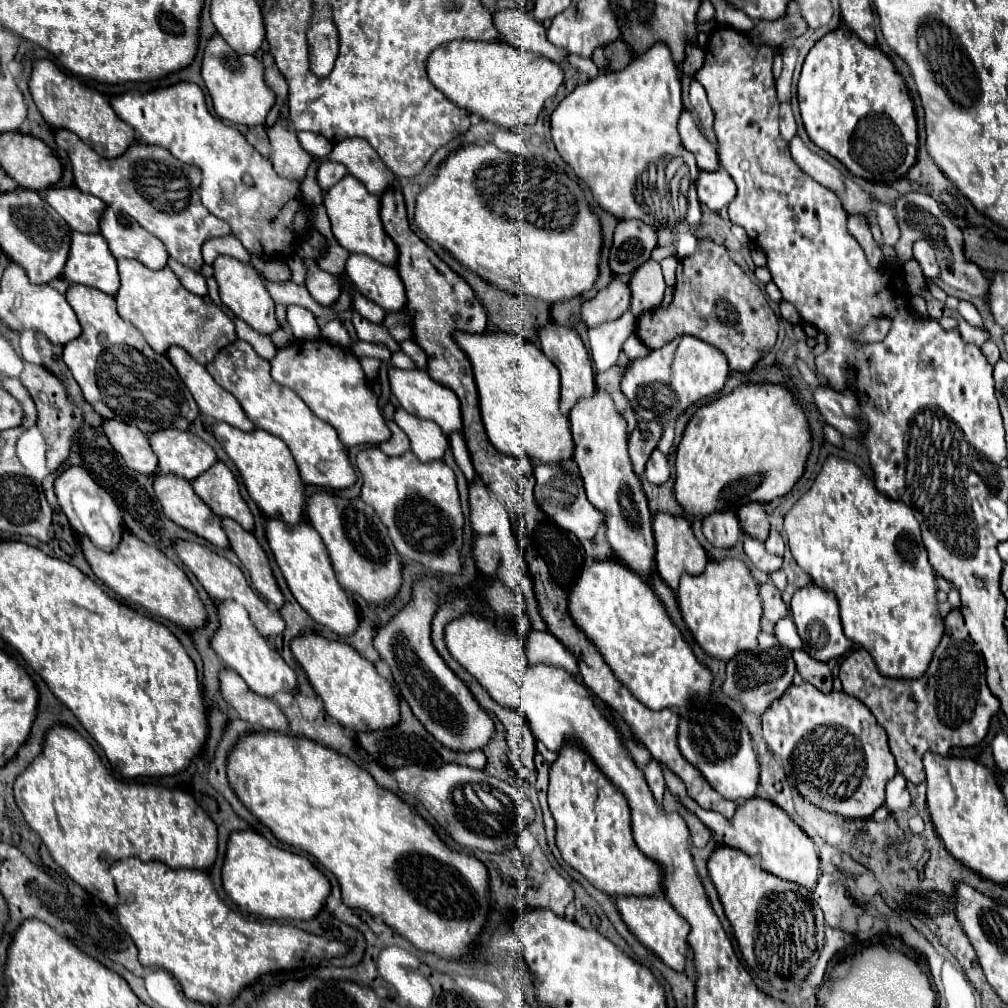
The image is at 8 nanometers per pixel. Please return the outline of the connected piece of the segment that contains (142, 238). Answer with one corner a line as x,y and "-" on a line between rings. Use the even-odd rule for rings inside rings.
116,206
109,207
116,209
121,215
129,216
122,218
112,208
106,208
100,222
100,232
108,240
114,258
132,258
152,270
162,270
168,264
168,252
162,240
142,228
130,214
122,212

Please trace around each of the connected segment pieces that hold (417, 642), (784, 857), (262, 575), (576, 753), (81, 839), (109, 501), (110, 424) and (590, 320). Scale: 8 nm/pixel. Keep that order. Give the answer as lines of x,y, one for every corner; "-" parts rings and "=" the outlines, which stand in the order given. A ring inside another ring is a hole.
428,578
428,584
416,584
412,602
376,632
374,646
380,658
388,662
402,698
440,744
462,752
484,748
494,736
494,724
472,698
468,688
464,688
464,682
444,664
430,640
432,612
440,606
444,596
450,596
456,590
440,584
436,578
-
428,584
432,584
432,588
428,588
=
664,768
664,780
666,780
666,786
672,788
672,792
680,798
680,802
684,802
684,806
688,810
692,810
714,832
714,836
720,844
724,842
728,846
734,846
734,848
746,852
748,856
760,854
762,856
762,868
766,872
774,872
776,876
780,876
784,880
792,880
796,884
806,886
808,890
814,888
814,884
820,876
818,850
816,850
814,842
808,838
808,834
802,832
802,828
782,808
778,808
770,800
762,800
762,798
754,796
736,808
736,814
732,820
726,820
720,812
704,810
696,802
692,802
684,790
682,780
678,780
666,768
=
222,518
222,528
226,530
226,534
230,538
230,548
236,552
236,556
248,570
256,590
270,604
274,604
280,610
284,606
284,594
278,588
278,582
272,574
268,556
266,556
264,548
260,546
260,542
254,538
252,532
246,532
244,528
240,528
240,524
236,524
230,518
=
566,744
550,768
548,804
556,820
556,846
564,862
608,896
656,896
662,892
664,872
636,846
626,800
586,752
576,744
=
54,726
48,730
42,754
16,778
14,796
24,820
40,834
56,864
62,866
86,892
104,904
110,904
110,908
118,904
118,892
108,872
114,862
134,856
140,860
160,860
170,868
208,870
218,854
216,824
208,814
204,814
192,794
179,788
118,780
106,770
94,748
68,726
=
72,466
56,478
54,488
56,488
56,496
62,512
66,514
68,522
80,536
90,538
90,542
104,552
112,552
120,544
120,538
124,534
124,520
122,520
120,508
116,506
114,498
100,484
92,480
88,472
84,472
78,466
=
120,420
104,422
104,432
116,452
126,460
128,468
140,474
154,474
158,468
158,458
150,448
148,436
138,428
124,424
=
618,276
600,290
592,300
582,304
582,318
586,320
588,328
598,326
602,322
610,322
620,318
630,308
630,288
626,282
620,282

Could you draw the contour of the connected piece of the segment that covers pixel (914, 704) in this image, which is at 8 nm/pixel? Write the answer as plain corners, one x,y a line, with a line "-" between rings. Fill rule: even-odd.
952,610
944,622
946,632
942,642
938,644
926,674
916,680
882,676
866,650
848,654
840,664
838,674
844,692
864,702
878,724
886,730
890,752
896,758
898,770
914,784
924,782
922,756
928,750
948,756
948,752
956,746
978,744
988,732
990,718
1000,710
1000,702
986,684
982,652
968,636
960,610

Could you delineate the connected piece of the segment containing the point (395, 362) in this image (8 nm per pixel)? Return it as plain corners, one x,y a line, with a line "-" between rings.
396,352
396,354
392,354
390,362
392,362
392,366
402,368
402,370
414,370
414,368
416,368
416,364
414,364
408,356
404,356
404,352

